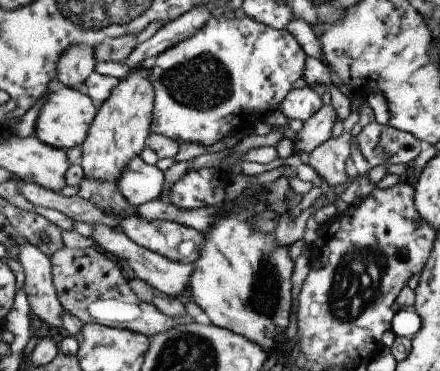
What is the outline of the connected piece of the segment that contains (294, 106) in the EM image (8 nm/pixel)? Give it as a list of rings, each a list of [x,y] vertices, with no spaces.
[[[305,86],[293,89],[279,109],[289,120],[298,119],[305,123],[319,113],[324,105],[322,96],[317,95],[311,86]]]

